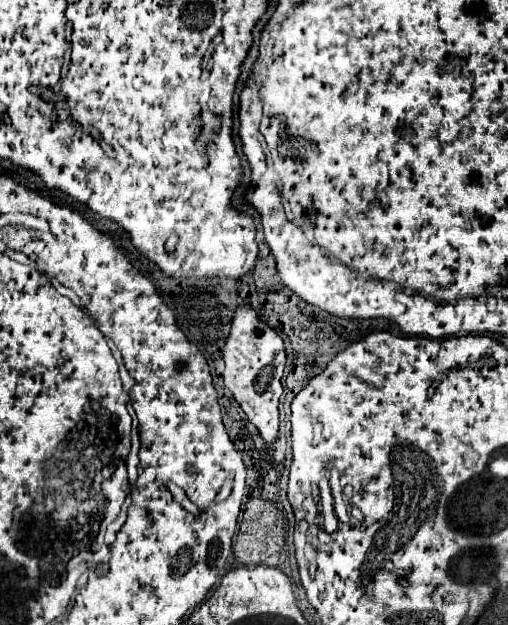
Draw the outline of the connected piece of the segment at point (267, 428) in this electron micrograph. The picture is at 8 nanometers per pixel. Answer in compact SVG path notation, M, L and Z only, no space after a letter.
M242 305L234 313L232 333L226 339L224 347L224 361L224 385L234 395L248 421L260 431L264 443L272 445L278 433L278 399L282 395L280 379L284 375L286 353L280 335L266 323L262 323L258 315L250 309L250 305Z

